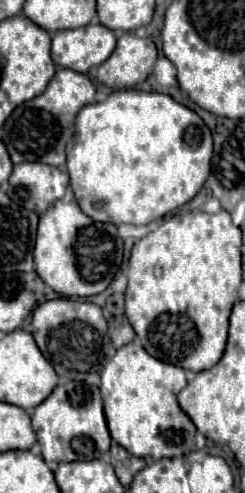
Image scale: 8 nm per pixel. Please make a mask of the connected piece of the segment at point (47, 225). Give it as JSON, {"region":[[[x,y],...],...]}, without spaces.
{"region":[[[56,200],[42,216],[40,216],[40,224],[38,224],[38,234],[36,234],[36,246],[34,246],[34,264],[36,264],[36,272],[38,276],[58,294],[66,296],[66,298],[88,298],[94,294],[100,294],[108,288],[108,284],[112,282],[116,270],[120,268],[122,256],[120,260],[116,258],[116,244],[112,240],[112,236],[104,230],[102,224],[96,224],[94,220],[90,220],[76,202],[62,202]]]}

